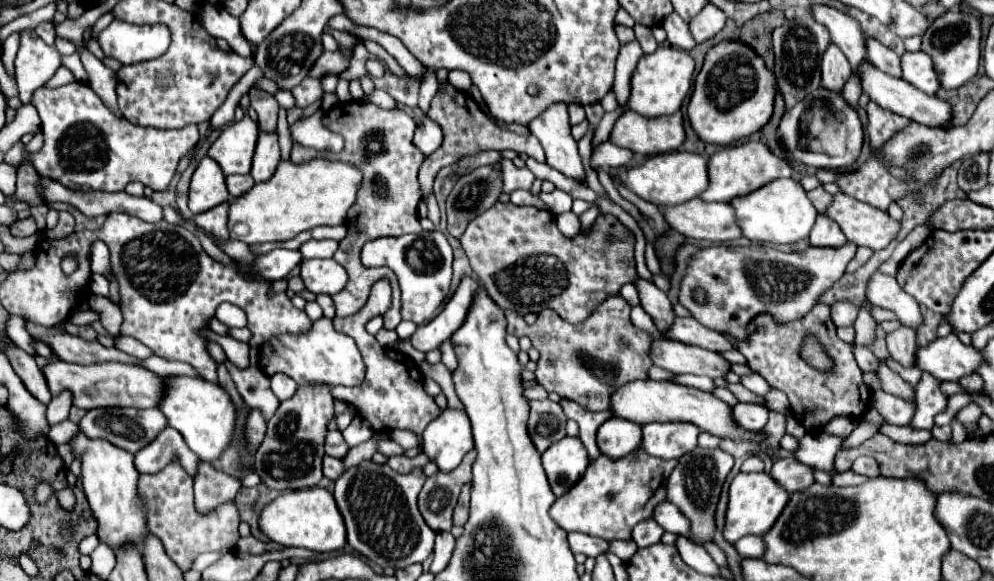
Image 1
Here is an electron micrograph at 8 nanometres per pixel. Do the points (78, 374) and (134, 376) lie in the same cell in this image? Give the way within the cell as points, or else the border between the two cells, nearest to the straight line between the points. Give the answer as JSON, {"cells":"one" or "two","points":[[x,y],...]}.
{"cells":"one","points":[[117,372]]}

